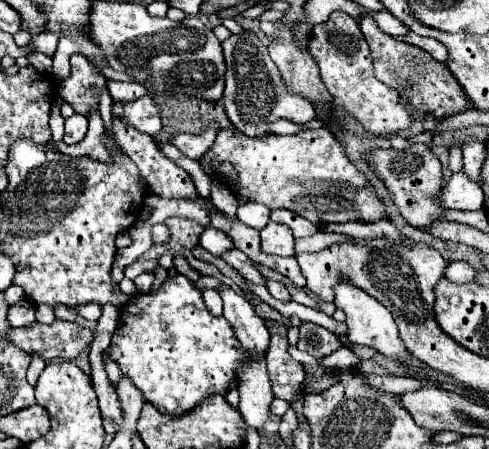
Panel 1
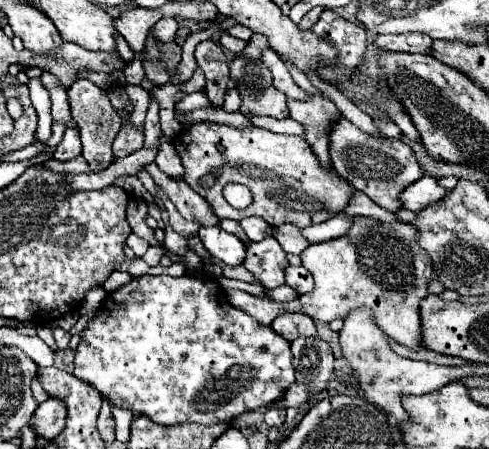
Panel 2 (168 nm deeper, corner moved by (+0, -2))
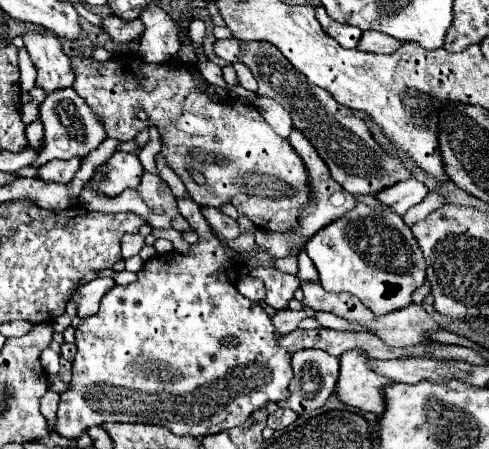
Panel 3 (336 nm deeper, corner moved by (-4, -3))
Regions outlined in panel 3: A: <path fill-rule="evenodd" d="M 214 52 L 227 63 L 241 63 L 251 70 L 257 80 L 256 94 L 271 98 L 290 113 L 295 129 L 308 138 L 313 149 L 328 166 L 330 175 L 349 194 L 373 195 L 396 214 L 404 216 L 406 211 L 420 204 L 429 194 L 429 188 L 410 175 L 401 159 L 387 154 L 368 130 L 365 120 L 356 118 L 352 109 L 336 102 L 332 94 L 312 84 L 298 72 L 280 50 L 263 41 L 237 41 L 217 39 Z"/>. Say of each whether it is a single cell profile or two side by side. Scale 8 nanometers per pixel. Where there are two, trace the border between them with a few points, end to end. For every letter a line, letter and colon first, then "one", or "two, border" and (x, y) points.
A: two, border (410, 177), (388, 185), (372, 194)

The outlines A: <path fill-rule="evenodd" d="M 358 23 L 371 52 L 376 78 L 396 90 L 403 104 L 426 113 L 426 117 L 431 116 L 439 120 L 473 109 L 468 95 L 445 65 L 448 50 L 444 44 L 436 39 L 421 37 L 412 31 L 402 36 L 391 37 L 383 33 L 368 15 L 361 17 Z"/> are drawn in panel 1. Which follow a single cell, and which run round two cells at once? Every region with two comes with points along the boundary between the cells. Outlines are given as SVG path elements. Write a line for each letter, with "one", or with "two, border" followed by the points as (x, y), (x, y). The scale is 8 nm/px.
A: two, border (394, 37), (399, 41), (408, 42), (422, 48), (434, 58), (444, 63)

